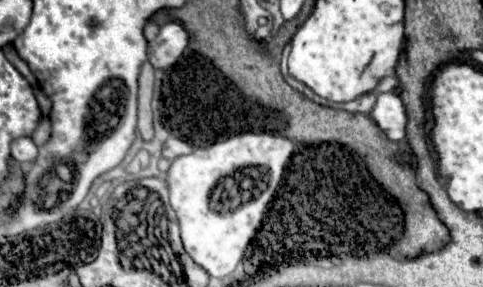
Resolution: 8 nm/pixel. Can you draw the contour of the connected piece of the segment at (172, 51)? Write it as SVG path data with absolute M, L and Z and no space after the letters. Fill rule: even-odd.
M168 22L160 28L158 36L148 42L148 60L154 68L170 68L178 62L186 46L188 32L180 24Z

